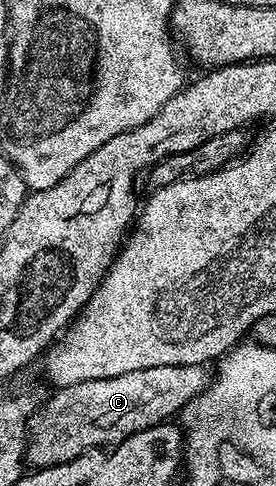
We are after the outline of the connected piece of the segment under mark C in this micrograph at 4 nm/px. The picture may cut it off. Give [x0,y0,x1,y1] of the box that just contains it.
[27,366,211,468]

